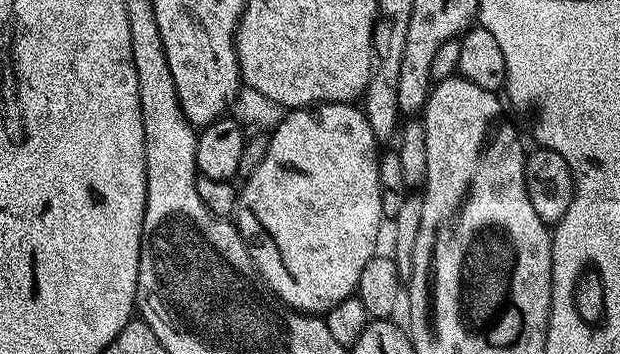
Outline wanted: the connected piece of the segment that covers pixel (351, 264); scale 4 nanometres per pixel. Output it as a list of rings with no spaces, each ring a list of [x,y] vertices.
[[[320,103],[314,107],[290,110],[270,134],[270,139],[265,159],[261,159],[257,171],[250,173],[242,182],[243,189],[241,185],[238,190],[233,220],[239,226],[243,240],[247,242],[247,251],[258,276],[267,282],[267,288],[276,298],[290,309],[297,309],[301,313],[323,315],[358,290],[361,270],[377,253],[375,244],[379,241],[379,224],[384,224],[385,221],[381,211],[381,187],[377,187],[377,142],[362,108],[351,103]]]

